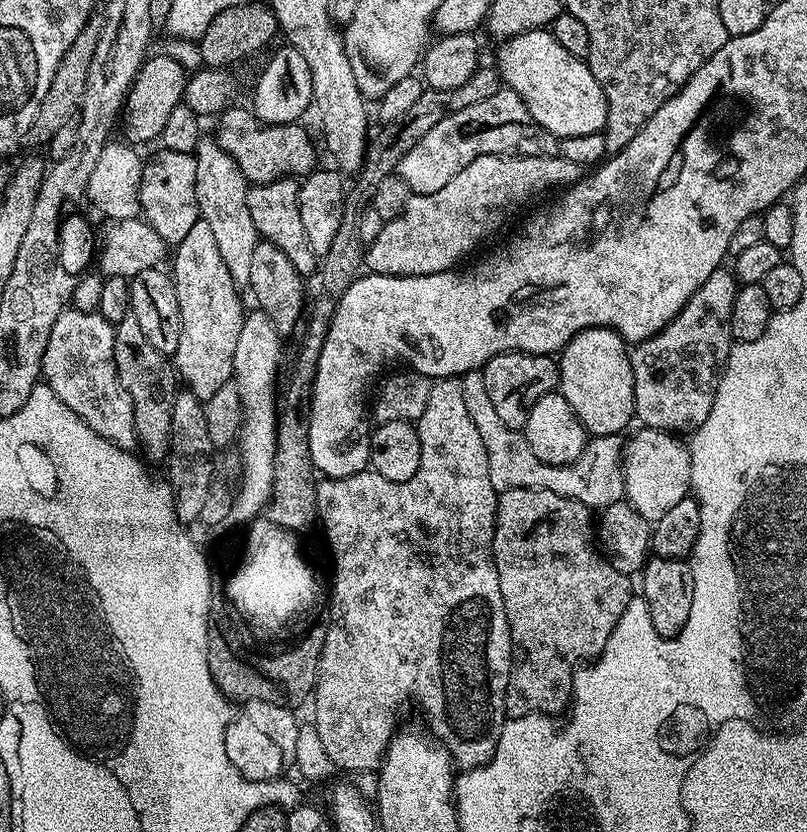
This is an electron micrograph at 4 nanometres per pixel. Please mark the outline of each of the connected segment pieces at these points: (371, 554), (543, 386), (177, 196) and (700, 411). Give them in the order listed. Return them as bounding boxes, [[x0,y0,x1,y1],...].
[[314,378,512,773],[482,352,560,429],[140,148,200,246],[631,266,738,434]]

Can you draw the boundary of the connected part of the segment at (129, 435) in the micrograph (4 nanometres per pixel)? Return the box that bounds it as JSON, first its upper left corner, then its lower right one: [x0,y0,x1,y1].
[41,306,138,450]

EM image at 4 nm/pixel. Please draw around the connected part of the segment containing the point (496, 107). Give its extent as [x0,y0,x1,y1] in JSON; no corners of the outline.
[398,87,557,196]

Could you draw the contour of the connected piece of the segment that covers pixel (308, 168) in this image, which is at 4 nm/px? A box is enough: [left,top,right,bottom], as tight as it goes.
[214,106,316,184]

